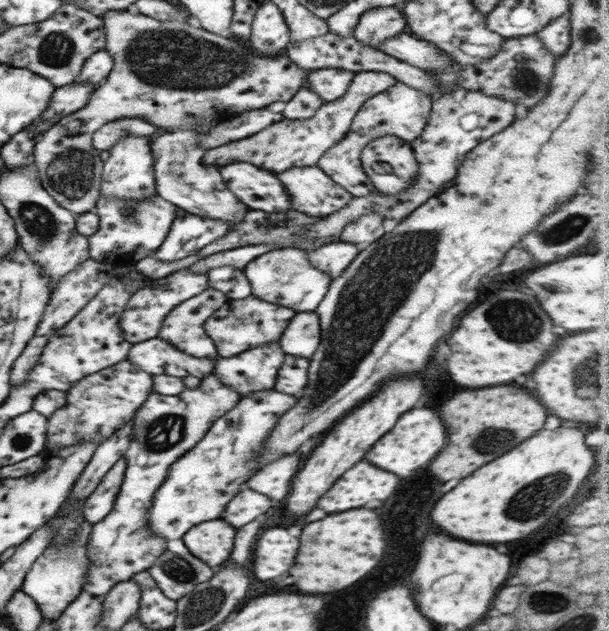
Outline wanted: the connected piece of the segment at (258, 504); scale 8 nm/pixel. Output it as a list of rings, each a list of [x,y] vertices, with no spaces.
[[[245,490],[239,492],[231,504],[227,504],[225,508],[225,520],[231,524],[231,526],[243,526],[251,520],[255,520],[257,516],[265,514],[269,508],[273,506],[273,502],[263,496],[263,494],[257,494],[253,490]]]

